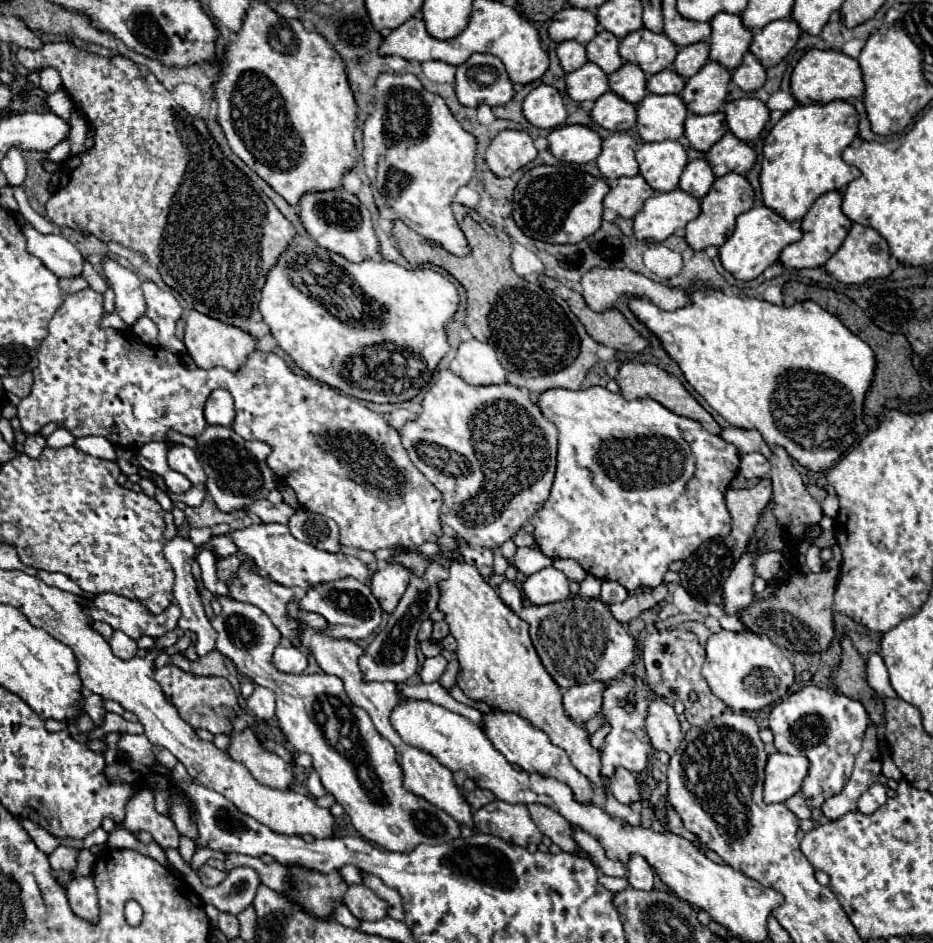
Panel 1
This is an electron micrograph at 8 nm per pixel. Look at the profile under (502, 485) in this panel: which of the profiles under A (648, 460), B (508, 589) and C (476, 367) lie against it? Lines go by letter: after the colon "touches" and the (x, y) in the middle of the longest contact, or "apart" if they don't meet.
A: touches (556, 458)
B: apart
C: touches (477, 385)

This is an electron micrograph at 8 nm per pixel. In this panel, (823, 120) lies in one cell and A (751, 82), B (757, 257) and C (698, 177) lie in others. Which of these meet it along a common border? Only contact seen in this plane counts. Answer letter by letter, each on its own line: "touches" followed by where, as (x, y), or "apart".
A: apart
B: touches (779, 214)
C: apart

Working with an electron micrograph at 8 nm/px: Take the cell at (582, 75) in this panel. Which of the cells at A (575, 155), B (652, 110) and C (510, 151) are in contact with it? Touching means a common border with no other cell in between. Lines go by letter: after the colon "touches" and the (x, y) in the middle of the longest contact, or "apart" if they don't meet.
A: apart
B: apart
C: apart

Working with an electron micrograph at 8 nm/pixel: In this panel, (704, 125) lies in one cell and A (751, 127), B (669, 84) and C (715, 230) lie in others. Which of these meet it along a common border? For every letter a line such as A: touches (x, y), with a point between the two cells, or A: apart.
A: touches (725, 121)
B: apart
C: apart

